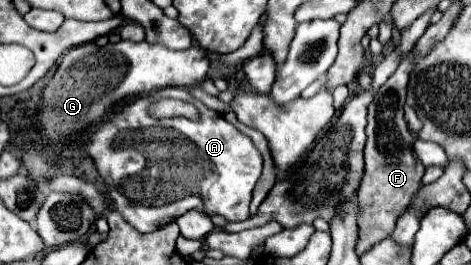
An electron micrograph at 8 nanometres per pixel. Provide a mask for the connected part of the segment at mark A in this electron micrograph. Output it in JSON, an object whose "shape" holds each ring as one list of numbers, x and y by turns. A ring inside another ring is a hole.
{"shape":[[166,87,158,93,136,97,124,109,104,117,104,121,90,133,86,151,108,183,112,205,140,233,150,233,166,223,172,223,188,209,202,209,210,215,222,215,226,221,244,221,250,217,248,205,252,201,252,189,262,173,262,157,252,141,230,125,220,113,208,109,202,101,194,99,186,89,180,87],[164,97,182,99,196,105,200,111,200,121,186,121,186,117,152,117,150,107]]}

